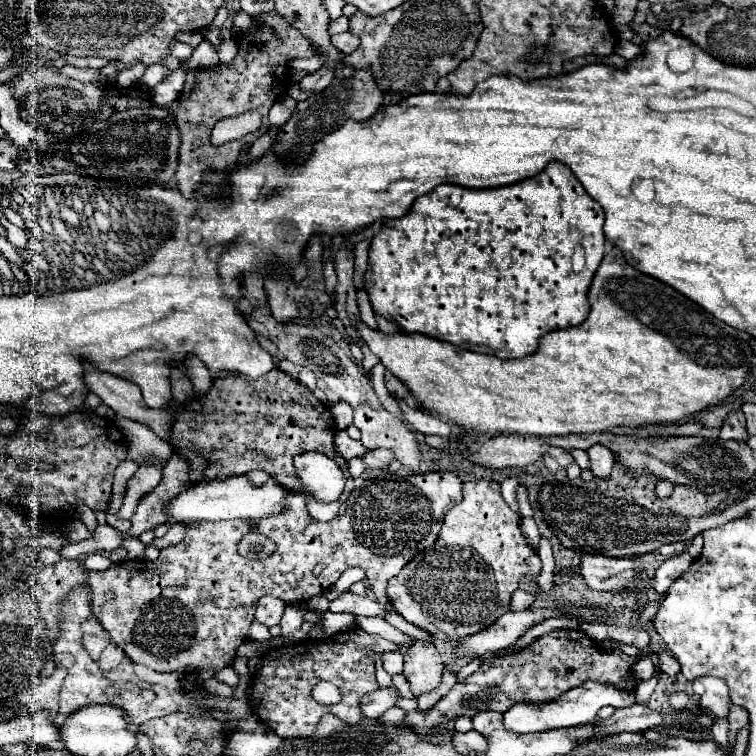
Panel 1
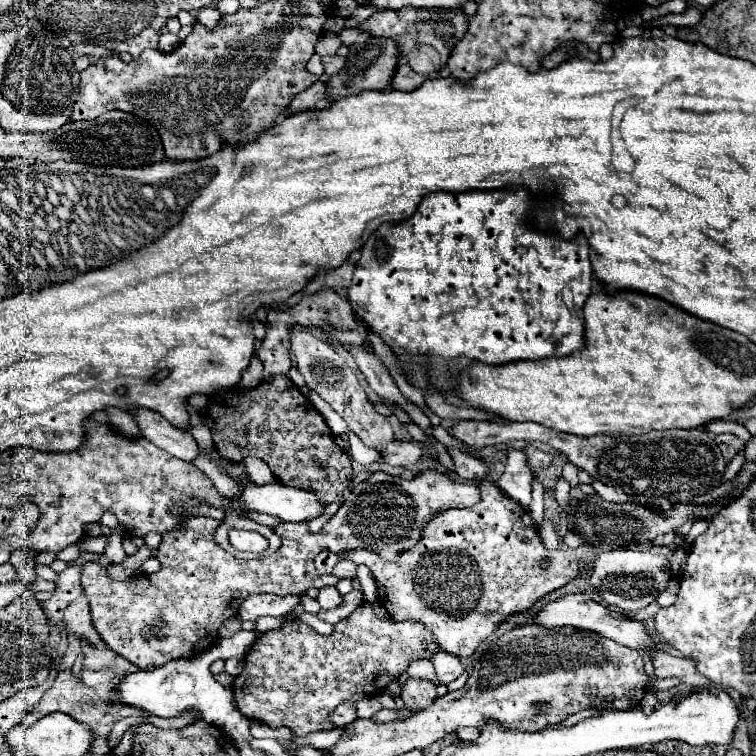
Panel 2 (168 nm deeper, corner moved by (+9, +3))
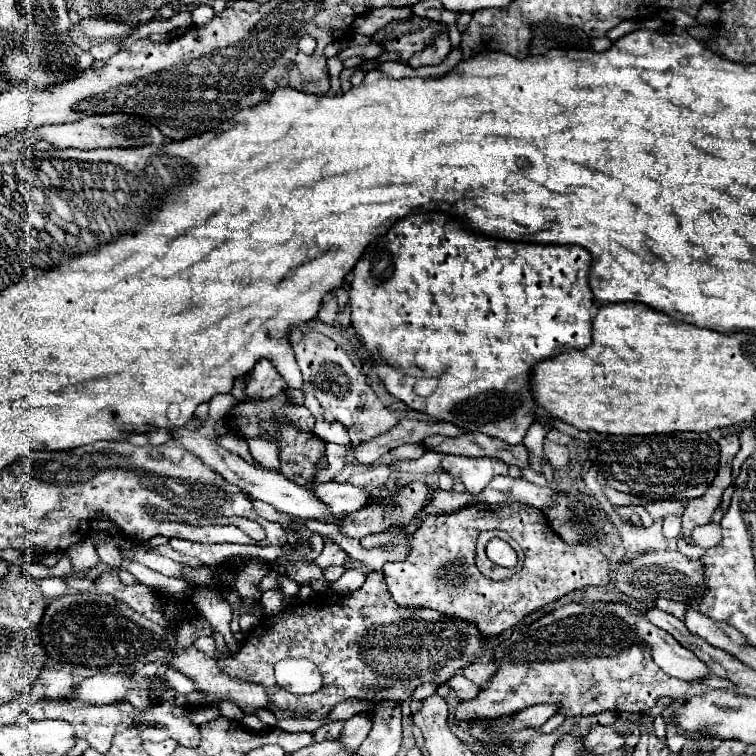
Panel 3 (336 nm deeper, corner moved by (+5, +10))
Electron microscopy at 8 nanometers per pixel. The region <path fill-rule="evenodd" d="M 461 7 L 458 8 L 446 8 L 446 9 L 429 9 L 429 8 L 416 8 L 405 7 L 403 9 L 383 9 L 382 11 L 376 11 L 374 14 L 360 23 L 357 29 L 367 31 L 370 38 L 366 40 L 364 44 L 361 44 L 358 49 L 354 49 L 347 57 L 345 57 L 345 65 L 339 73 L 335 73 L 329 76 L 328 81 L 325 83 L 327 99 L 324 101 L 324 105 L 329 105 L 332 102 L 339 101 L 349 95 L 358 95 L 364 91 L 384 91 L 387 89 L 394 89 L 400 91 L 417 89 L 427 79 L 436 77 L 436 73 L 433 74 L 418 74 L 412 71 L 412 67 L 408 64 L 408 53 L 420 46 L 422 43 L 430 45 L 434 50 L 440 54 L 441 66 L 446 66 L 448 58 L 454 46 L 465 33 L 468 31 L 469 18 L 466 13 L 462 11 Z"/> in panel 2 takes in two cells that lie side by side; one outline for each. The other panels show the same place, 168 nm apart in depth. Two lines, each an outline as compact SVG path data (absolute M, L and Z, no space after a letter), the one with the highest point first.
M405 7L398 10L383 9L382 11L374 12L369 19L358 25L357 29L367 31L370 37L390 38L396 44L399 55L397 57L396 70L394 70L394 74L392 74L389 82L389 89L400 91L417 89L427 79L431 80L436 77L436 73L420 75L412 71L412 67L408 64L408 53L422 43L427 43L427 45L430 45L440 54L440 58L442 59L441 66L446 66L446 62L448 62L454 46L468 31L469 18L462 10L461 7L446 9L416 7Z
M370 37L358 49L345 57L345 65L339 73L329 76L325 83L327 99L324 105L339 101L349 95L358 95L364 91L384 91L389 89L389 82L396 70L397 47L390 38Z

